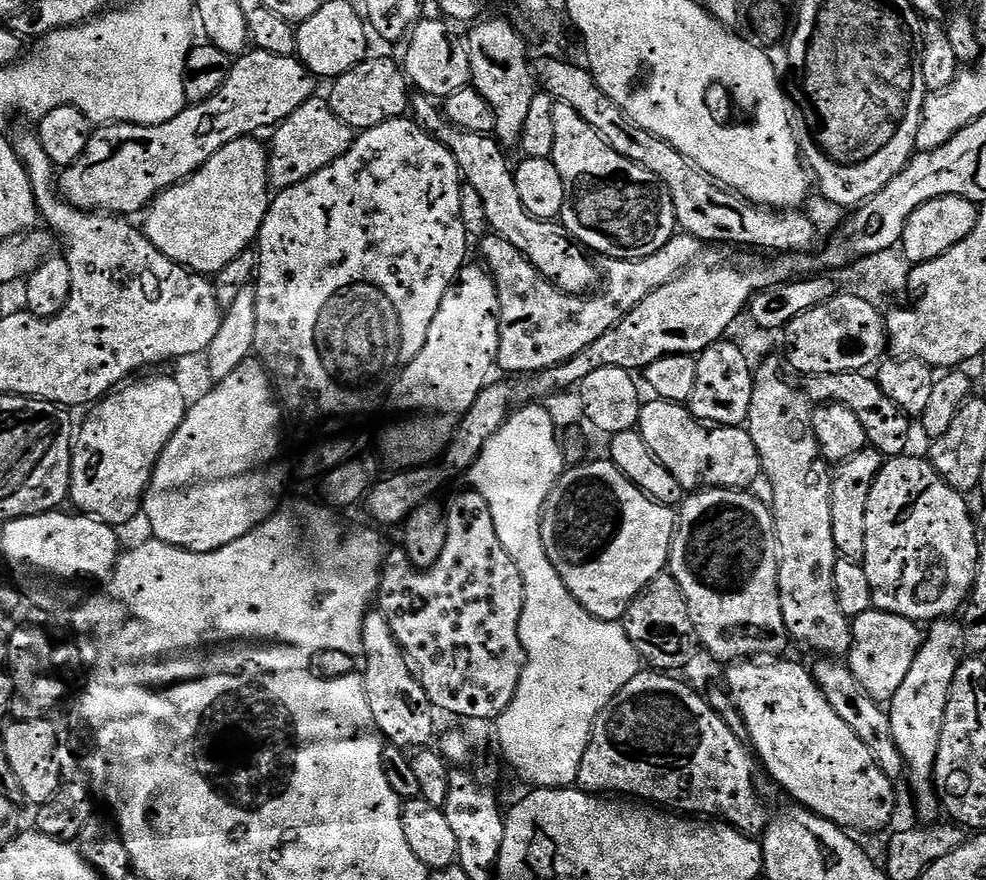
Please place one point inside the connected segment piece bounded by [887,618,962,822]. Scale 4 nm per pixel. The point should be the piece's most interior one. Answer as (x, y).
(916, 712)

